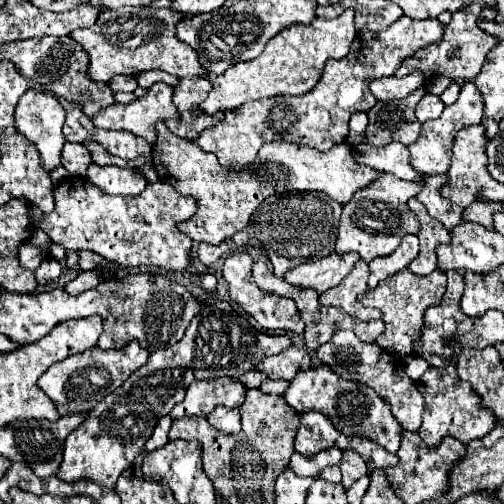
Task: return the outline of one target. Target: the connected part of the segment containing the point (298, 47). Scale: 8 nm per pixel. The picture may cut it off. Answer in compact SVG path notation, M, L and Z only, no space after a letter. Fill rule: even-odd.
M344 10L338 18L314 18L310 24L294 24L278 32L266 46L266 50L248 62L238 62L212 82L212 92L200 104L208 114L236 110L246 102L270 98L270 96L302 96L318 84L326 60L342 58L348 54L352 40L356 38L354 10Z

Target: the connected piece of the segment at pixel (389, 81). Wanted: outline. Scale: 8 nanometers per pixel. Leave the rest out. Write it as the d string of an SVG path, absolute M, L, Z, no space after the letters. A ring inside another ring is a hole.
M412 72L404 78L390 76L390 78L378 78L370 82L370 92L378 100L396 100L396 98L406 98L412 90L424 88L424 76L420 72Z

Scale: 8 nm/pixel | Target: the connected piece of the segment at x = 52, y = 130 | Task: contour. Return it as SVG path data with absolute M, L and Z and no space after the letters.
M28 88L22 98L18 100L18 106L16 106L16 112L14 112L14 124L16 124L16 130L18 134L22 134L30 144L36 146L38 154L40 154L40 162L42 162L42 168L46 172L52 172L54 168L60 166L62 162L62 146L66 142L64 134L62 134L62 124L64 124L64 108L60 106L60 102L50 96L50 94L44 94L36 88Z

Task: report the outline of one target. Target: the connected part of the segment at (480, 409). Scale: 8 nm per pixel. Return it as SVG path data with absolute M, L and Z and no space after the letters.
M454 342L454 358L450 360L450 364L446 368L430 366L424 372L424 376L416 382L420 394L424 396L424 416L422 416L422 426L418 434L428 446L440 444L444 436L454 436L462 444L468 444L474 438L486 436L496 426L494 412L486 410L486 406L482 406L482 398L478 398L472 386L458 378L456 362L458 362L460 352L462 352L462 346L458 348L458 342Z

